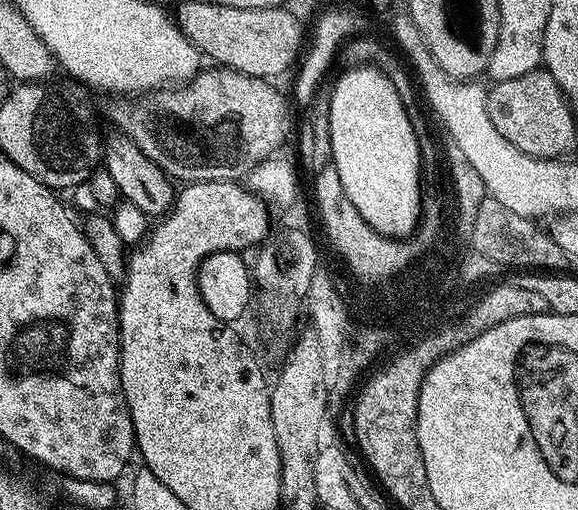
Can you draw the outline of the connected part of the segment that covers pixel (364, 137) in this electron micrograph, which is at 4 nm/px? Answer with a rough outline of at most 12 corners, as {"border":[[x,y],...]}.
{"border":[[356,66],[328,102],[331,165],[386,238],[421,215],[418,140],[394,84]]}

